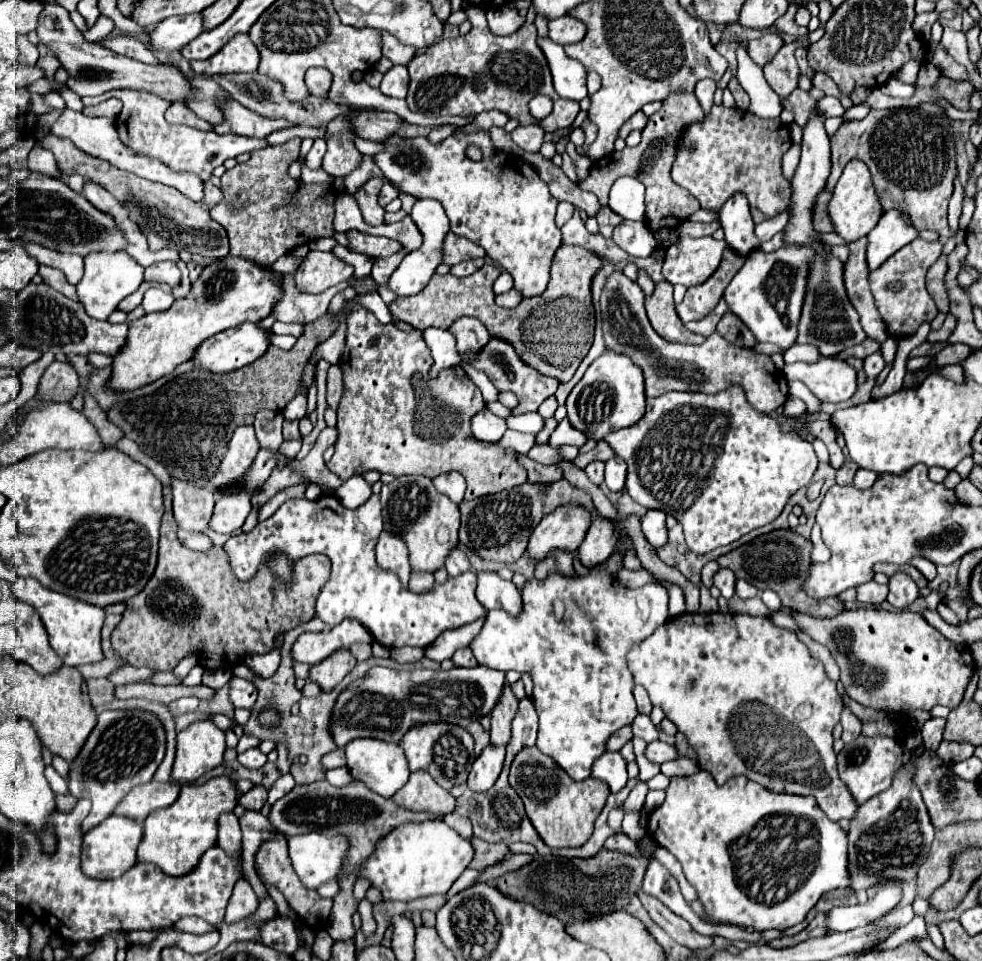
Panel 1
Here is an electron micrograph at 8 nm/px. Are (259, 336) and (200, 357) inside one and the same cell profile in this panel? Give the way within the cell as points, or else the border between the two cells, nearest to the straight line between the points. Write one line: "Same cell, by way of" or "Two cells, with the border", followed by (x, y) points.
Same cell, by way of (229, 346)

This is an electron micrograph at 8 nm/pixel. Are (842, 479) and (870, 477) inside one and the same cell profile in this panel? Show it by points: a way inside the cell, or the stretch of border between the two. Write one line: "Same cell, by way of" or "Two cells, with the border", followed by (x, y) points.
Two cells, with the border (852, 486), (855, 474), (860, 468)

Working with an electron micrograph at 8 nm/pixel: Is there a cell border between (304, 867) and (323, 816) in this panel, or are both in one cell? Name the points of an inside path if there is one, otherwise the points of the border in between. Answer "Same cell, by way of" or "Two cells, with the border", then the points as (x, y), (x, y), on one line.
Two cells, with the border (288, 838), (312, 832), (322, 833), (327, 835), (327, 837), (345, 836), (345, 839), (348, 841), (348, 849), (341, 872), (338, 874), (338, 882)

